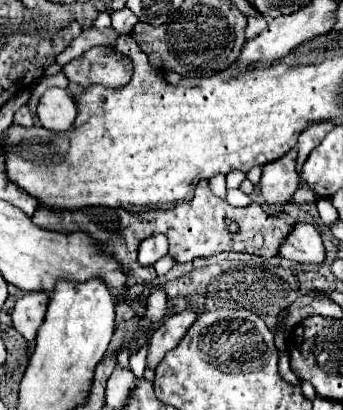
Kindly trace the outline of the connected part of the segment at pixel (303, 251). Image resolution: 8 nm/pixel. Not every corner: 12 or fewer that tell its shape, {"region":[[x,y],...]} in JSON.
{"region":[[297,223],[279,255],[297,263],[325,261],[321,235]]}

